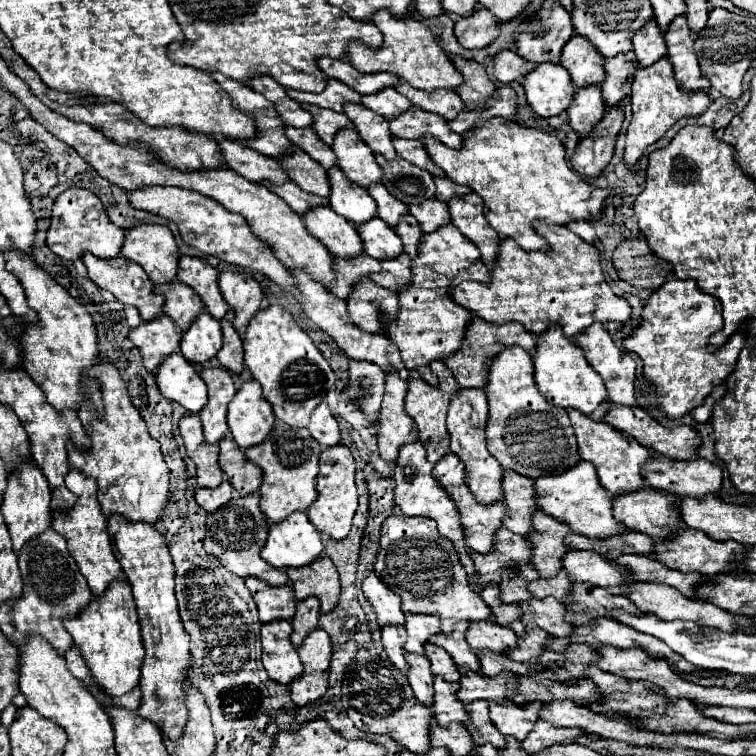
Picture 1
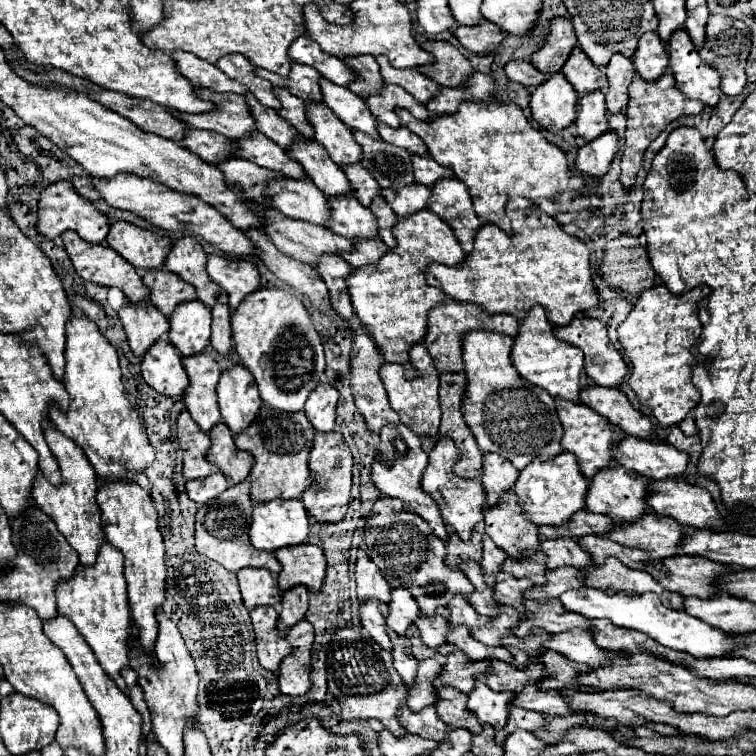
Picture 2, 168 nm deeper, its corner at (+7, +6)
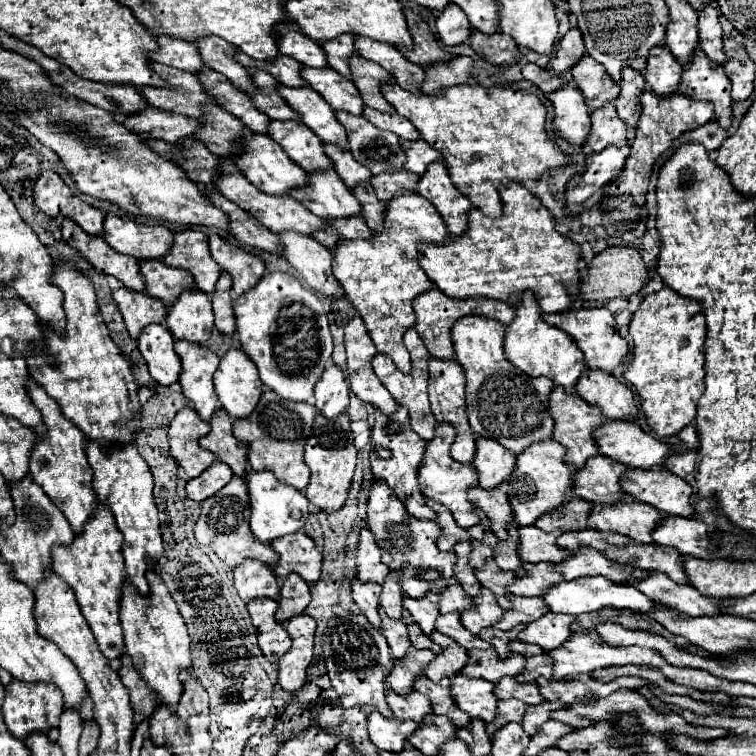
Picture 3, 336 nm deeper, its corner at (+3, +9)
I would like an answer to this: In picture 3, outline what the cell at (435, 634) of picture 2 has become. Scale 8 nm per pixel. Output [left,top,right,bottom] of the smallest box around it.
[405,595,439,635]

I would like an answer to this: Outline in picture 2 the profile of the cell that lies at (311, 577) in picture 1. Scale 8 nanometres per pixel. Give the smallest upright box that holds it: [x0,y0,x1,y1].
[275,544,325,592]

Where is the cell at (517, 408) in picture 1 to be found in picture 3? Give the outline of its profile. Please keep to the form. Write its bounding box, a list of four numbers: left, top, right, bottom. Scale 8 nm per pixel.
[451,315,555,455]

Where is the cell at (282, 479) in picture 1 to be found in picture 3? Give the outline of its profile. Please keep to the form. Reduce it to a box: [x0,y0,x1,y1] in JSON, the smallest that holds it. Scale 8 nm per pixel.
[233,391,317,491]

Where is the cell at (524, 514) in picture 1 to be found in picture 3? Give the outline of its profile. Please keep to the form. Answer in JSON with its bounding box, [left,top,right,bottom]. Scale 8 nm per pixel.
[473,437,515,491]

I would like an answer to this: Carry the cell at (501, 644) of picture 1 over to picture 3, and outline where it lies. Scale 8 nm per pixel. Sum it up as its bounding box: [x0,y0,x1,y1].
[439,583,473,613]

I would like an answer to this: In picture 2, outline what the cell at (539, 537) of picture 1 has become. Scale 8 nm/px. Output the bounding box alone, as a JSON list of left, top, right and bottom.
[485,492,539,558]

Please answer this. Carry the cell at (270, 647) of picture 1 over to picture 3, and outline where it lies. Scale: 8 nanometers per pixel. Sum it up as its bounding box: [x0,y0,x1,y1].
[247,599,291,663]

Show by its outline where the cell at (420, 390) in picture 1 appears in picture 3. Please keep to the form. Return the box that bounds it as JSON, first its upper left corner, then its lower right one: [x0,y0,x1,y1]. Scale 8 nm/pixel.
[373,329,437,441]

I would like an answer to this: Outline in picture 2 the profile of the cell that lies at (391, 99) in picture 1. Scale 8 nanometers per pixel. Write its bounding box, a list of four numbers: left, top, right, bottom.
[345,56,383,98]

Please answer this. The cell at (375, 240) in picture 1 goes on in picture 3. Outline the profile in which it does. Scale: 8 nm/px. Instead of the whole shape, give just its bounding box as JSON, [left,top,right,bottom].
[297,171,361,219]

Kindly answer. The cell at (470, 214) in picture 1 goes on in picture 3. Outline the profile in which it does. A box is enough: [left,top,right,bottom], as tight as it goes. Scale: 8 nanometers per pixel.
[417,161,471,237]

